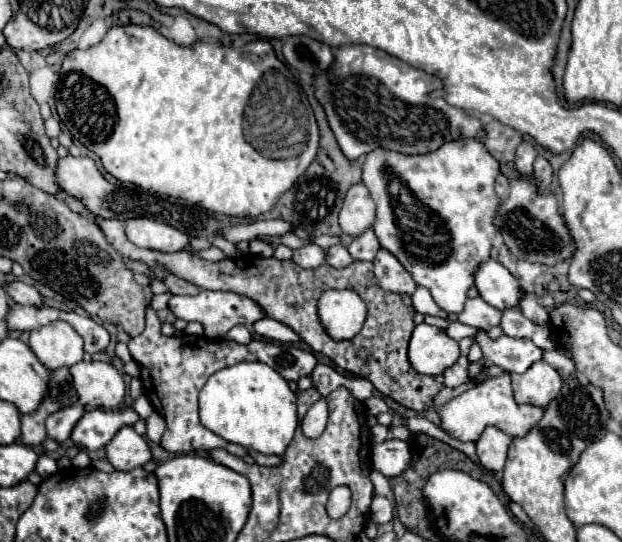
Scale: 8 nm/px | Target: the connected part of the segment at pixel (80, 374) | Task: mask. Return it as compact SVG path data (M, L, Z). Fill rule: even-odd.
M77 362L69 366L77 400L83 406L117 408L125 396L125 384L121 374L105 362Z

